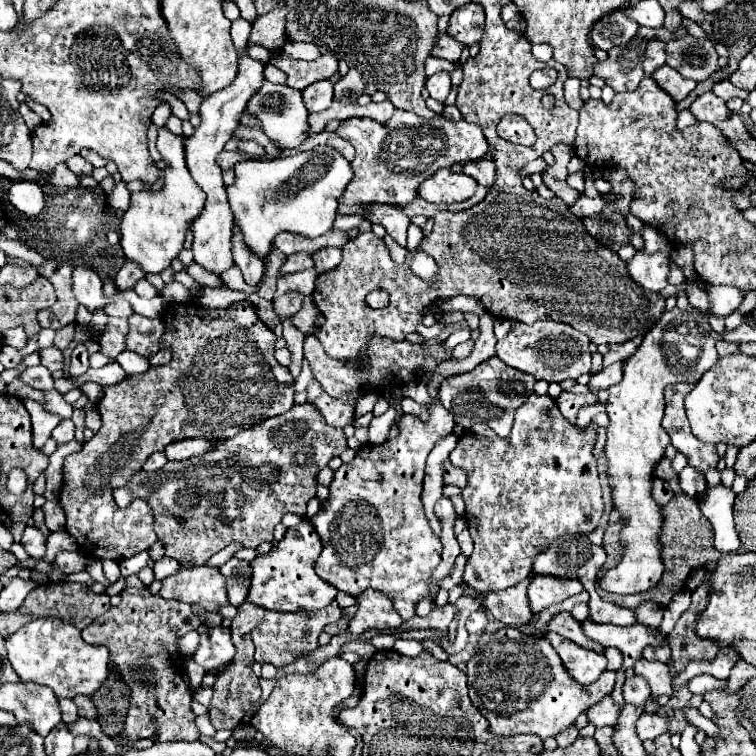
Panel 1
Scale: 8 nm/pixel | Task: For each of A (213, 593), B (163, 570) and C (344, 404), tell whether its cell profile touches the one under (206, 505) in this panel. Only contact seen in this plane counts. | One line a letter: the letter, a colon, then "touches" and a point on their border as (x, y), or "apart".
A: touches (192, 566)
B: touches (174, 559)
C: touches (324, 418)

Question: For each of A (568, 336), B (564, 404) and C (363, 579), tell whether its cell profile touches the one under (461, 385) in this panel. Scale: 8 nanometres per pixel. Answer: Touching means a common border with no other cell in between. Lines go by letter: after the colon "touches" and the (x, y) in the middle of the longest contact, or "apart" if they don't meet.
A: touches (515, 368)
B: apart
C: touches (447, 411)

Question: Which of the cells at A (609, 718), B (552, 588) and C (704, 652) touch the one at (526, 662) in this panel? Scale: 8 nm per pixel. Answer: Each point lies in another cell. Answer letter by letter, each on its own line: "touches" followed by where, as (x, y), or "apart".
A: touches (596, 702)
B: apart
C: apart

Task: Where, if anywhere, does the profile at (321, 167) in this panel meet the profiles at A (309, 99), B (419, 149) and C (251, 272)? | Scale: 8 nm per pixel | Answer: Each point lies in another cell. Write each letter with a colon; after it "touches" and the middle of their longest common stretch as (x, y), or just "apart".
A: apart
B: touches (348, 182)
C: touches (245, 245)

